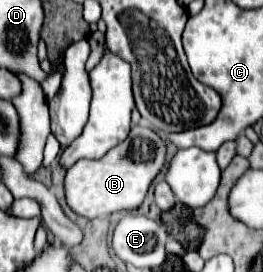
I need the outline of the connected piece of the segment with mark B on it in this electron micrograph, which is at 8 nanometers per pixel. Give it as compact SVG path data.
M135 125L129 137L121 141L121 145L109 149L105 157L97 161L81 159L67 169L65 181L63 181L65 201L73 213L87 219L107 217L113 211L137 209L143 203L153 177L159 171L163 171L165 163L167 163L165 139L159 133L151 131L149 127Z

